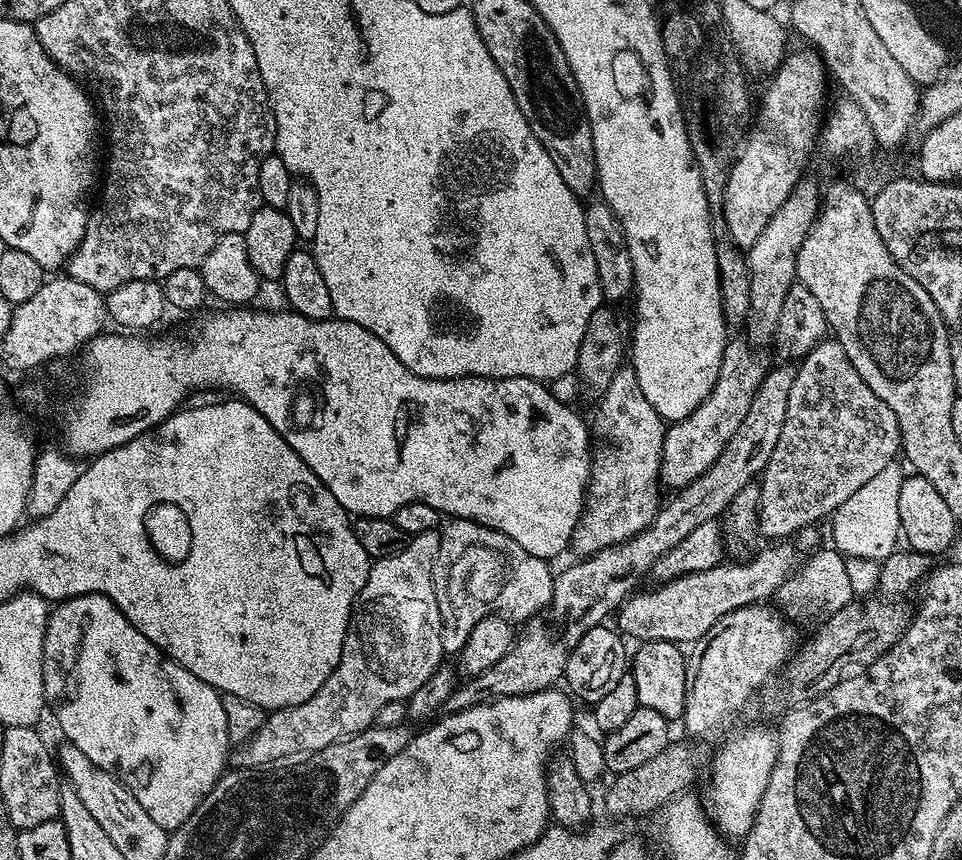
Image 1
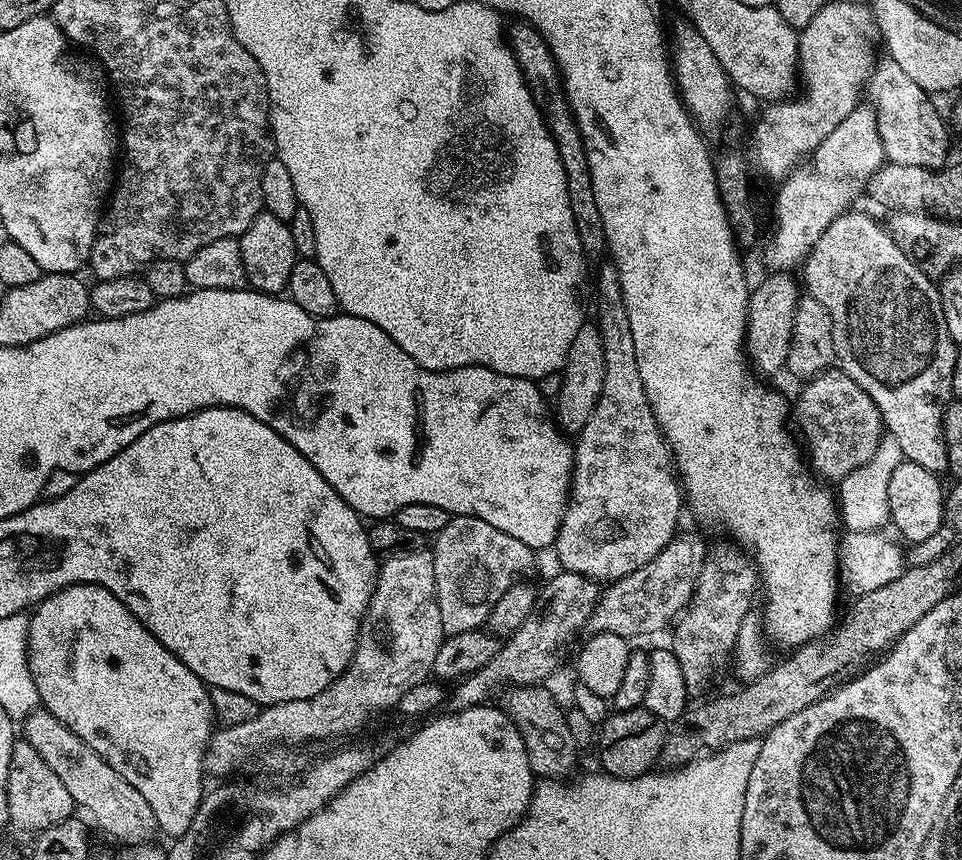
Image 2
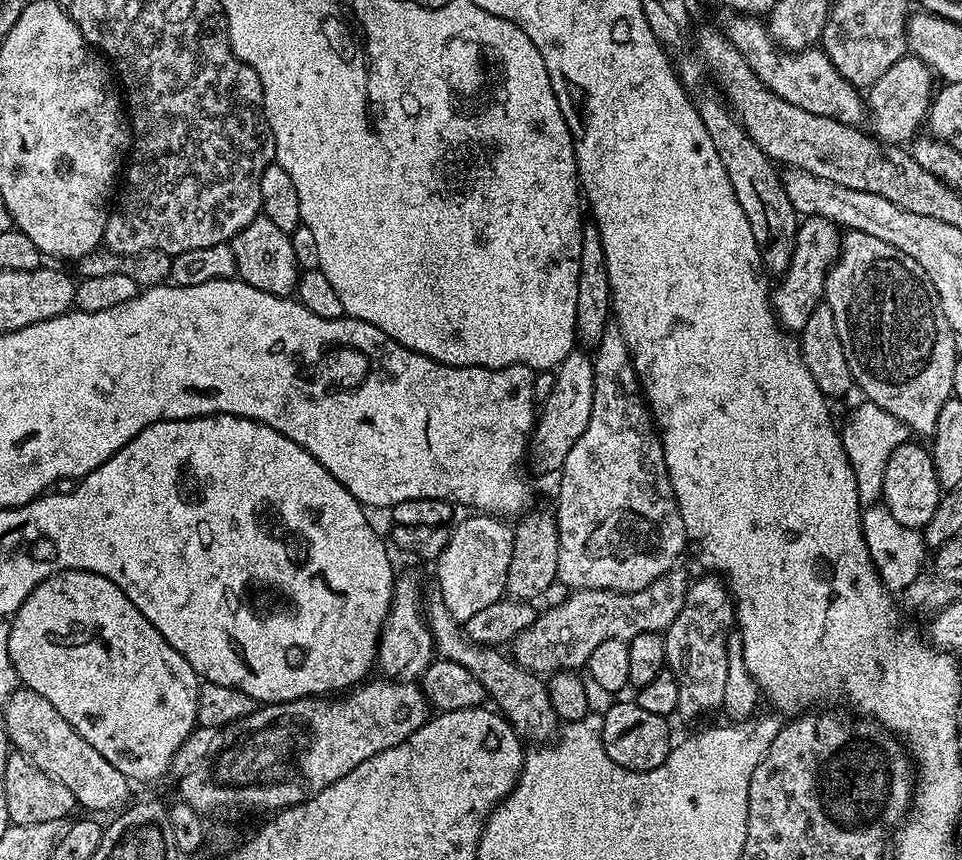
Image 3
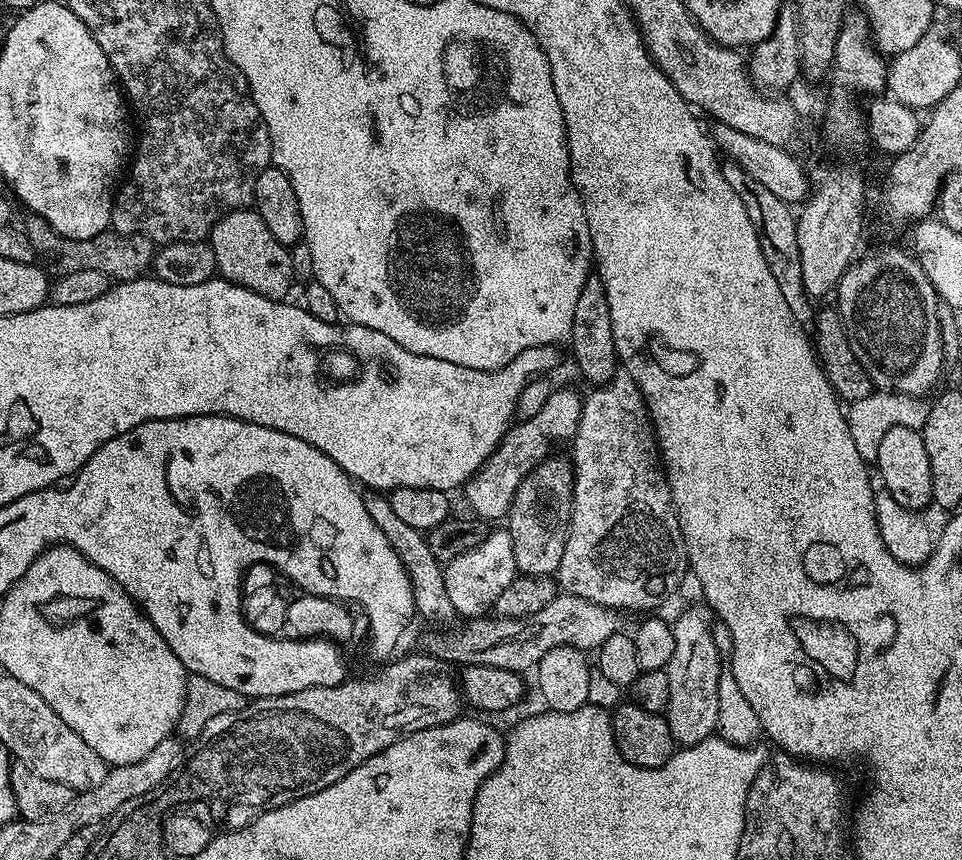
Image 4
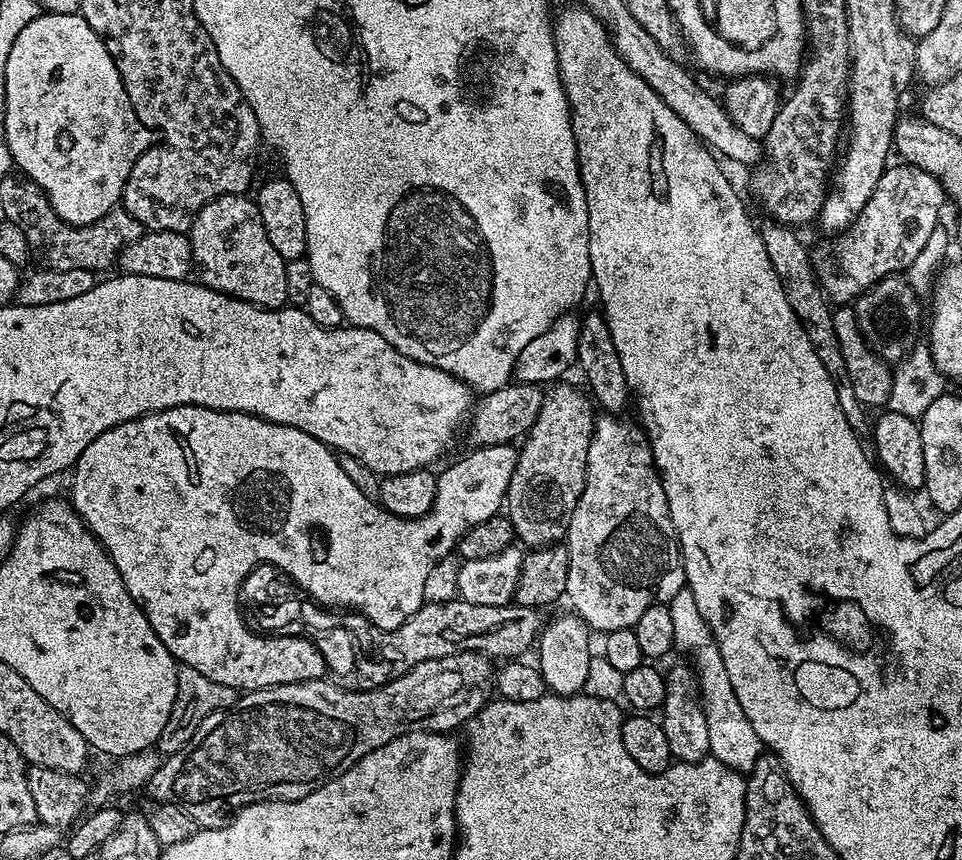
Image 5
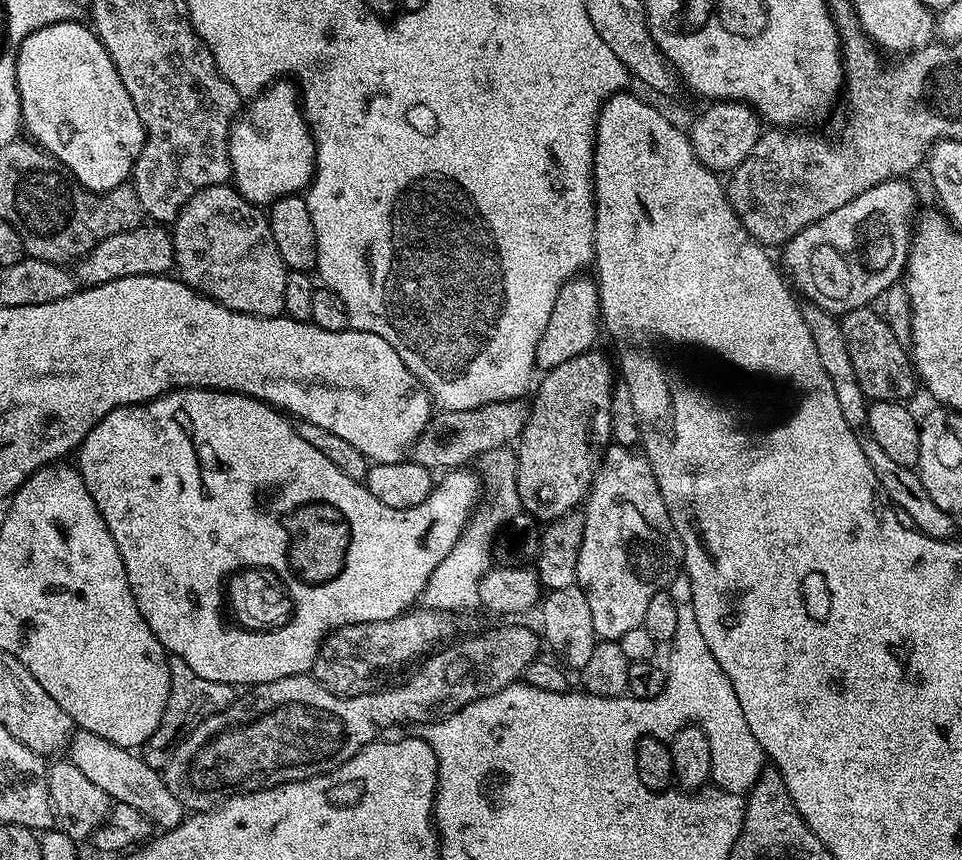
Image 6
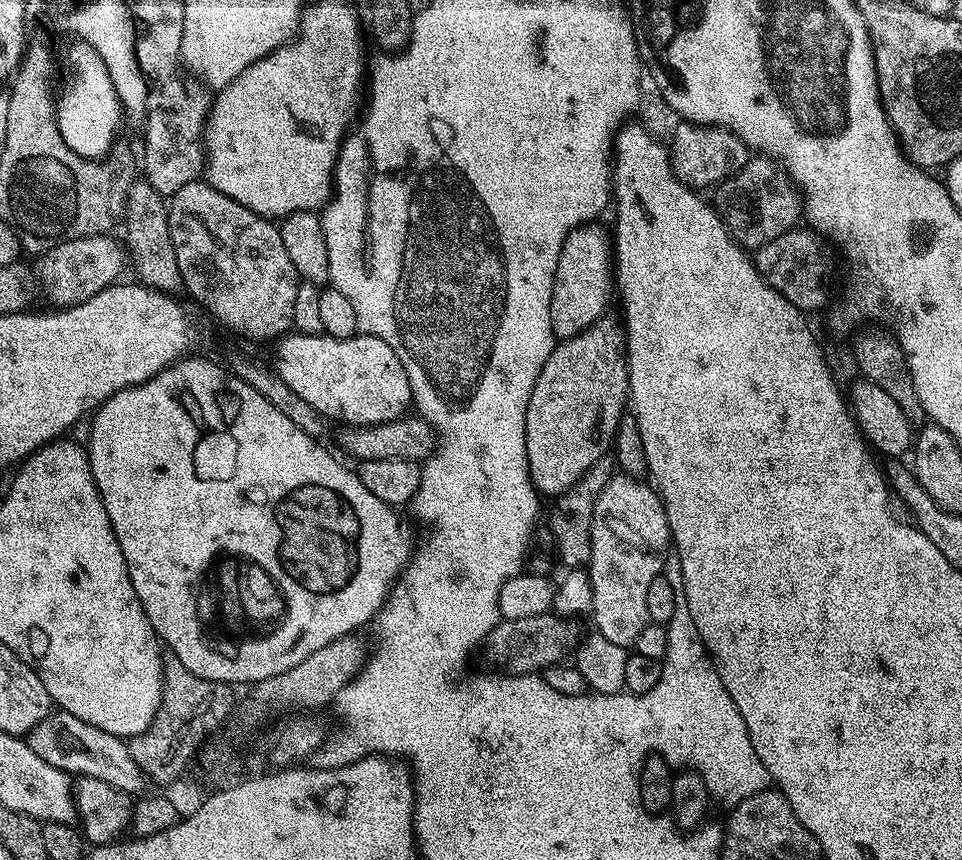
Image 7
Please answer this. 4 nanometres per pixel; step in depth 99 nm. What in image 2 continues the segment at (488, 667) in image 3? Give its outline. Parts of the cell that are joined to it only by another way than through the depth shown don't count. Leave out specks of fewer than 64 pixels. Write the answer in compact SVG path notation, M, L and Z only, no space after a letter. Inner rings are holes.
M545 685L517 686L507 691L502 710L519 730L533 775L540 778L562 778L576 762L578 742L570 732L567 713L560 708Z

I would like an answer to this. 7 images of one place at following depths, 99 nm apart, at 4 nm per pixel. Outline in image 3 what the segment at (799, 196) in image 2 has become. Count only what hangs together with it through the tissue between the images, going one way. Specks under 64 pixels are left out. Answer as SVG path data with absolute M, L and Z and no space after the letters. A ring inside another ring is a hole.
M906 54L882 78L873 82L872 87L866 92L866 108L870 113L871 131L877 140L885 144L899 145L908 142L917 135L916 127L925 123L930 101L934 95L934 73L914 55Z

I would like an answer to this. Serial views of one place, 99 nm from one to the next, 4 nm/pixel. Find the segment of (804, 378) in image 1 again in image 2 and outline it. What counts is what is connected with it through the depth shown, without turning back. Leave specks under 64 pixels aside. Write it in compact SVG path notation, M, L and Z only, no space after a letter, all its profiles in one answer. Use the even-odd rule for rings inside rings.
M825 370L812 377L801 387L804 389L796 404L794 400L794 416L800 419L799 435L802 440L804 435L807 459L813 473L824 482L845 480L871 458L886 436L884 419L870 394L866 394L866 390L862 390L862 386L844 371L832 371Z

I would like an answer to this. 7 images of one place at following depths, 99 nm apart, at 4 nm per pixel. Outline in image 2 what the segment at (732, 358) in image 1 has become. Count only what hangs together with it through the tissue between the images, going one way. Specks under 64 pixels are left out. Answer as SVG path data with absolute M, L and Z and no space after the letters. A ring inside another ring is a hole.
M772 272L748 293L748 325L744 331L746 356L751 367L765 377L774 375L788 363L796 304L802 295L801 285L794 277L792 272Z

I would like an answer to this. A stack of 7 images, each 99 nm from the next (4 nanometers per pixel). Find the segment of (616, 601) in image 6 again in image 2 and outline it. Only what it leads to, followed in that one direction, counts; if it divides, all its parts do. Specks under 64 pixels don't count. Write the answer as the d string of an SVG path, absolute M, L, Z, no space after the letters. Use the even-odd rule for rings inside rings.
M601 263L596 272L596 317L594 323L602 334L602 358L606 358L606 378L602 382L602 394L598 398L598 406L594 406L594 414L590 414L590 422L575 437L572 454L572 484L568 488L568 505L564 508L564 517L556 535L554 553L560 559L559 567L566 572L584 575L595 582L611 582L621 580L626 574L634 574L650 558L654 558L677 535L676 523L680 520L680 504L682 508L682 488L678 483L677 473L674 471L674 460L664 442L664 435L660 433L660 424L654 418L654 410L646 398L646 390L642 386L642 374L638 374L638 362L634 358L634 334L630 330L630 314L626 314L626 302L622 302L622 282L615 263Z

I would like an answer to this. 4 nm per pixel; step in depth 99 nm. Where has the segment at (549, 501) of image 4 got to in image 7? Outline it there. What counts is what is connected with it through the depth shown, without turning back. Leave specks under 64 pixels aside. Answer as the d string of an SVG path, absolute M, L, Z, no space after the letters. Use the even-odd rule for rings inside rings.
M605 314L599 320L582 330L582 334L574 334L569 340L560 340L553 347L550 358L546 358L546 366L542 366L542 374L538 374L538 382L534 382L534 390L530 394L530 402L526 406L526 454L528 455L528 469L530 470L530 478L532 485L535 486L537 493L541 497L555 498L562 493L570 490L580 481L582 474L586 474L586 470L590 470L590 466L594 466L599 460L605 459L604 452L613 447L616 431L620 425L620 419L626 415L626 405L629 403L628 394L628 357L626 355L626 345L624 342L624 325L619 319L616 320L611 314Z

